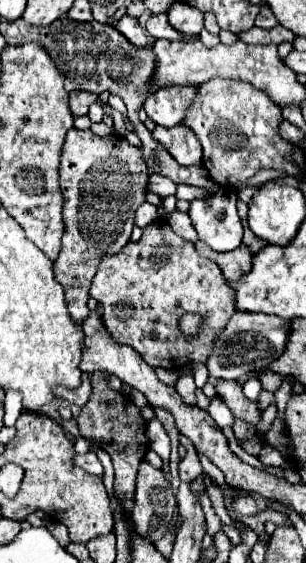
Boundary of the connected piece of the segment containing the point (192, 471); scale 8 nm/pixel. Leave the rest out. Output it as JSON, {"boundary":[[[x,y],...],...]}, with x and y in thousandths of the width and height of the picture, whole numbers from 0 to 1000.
{"boundary":[[[592,769],[582,771],[582,778],[588,789],[611,799],[605,812],[585,822],[585,847],[595,856],[621,858],[663,840],[663,829],[631,787]]]}

